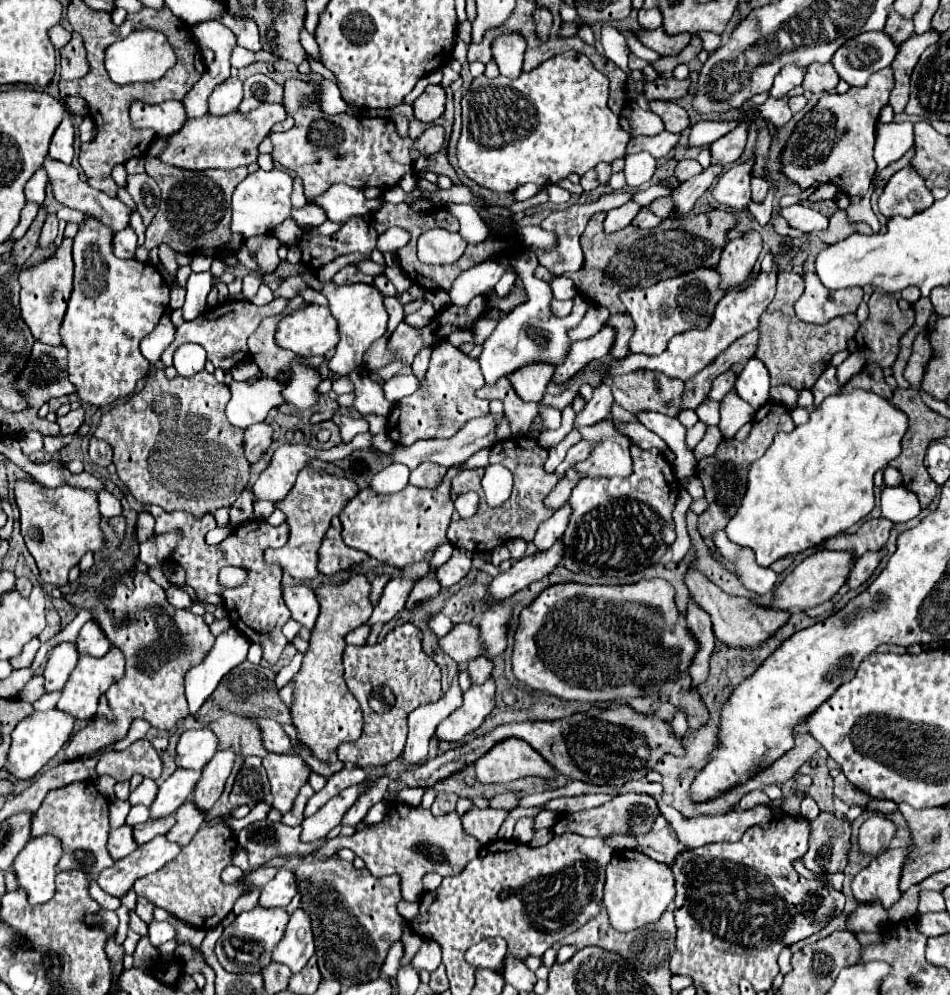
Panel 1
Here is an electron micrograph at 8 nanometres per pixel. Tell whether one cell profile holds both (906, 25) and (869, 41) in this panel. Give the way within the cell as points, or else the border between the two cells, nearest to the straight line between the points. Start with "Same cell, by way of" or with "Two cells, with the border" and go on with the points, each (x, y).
Two cells, with the border (883, 30), (884, 32), (886, 32), (886, 34), (888, 34), (888, 36), (892, 37), (892, 40), (896, 42), (896, 44), (899, 45)

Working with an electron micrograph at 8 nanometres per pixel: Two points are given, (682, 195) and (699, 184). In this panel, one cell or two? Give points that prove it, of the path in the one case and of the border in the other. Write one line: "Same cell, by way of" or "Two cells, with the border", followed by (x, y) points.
Same cell, by way of (690, 189)

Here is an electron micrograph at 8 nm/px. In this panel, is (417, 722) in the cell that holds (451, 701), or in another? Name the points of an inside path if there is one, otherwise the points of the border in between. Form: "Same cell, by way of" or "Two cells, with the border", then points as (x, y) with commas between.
Same cell, by way of (435, 713)

